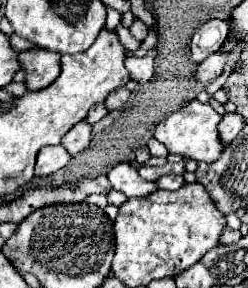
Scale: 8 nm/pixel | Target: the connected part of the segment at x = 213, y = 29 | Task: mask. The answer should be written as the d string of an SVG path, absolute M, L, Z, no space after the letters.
M208 20L204 22L196 34L192 36L190 42L190 50L192 50L192 62L200 64L202 60L206 60L208 54L222 50L224 42L228 40L228 22L226 20Z

